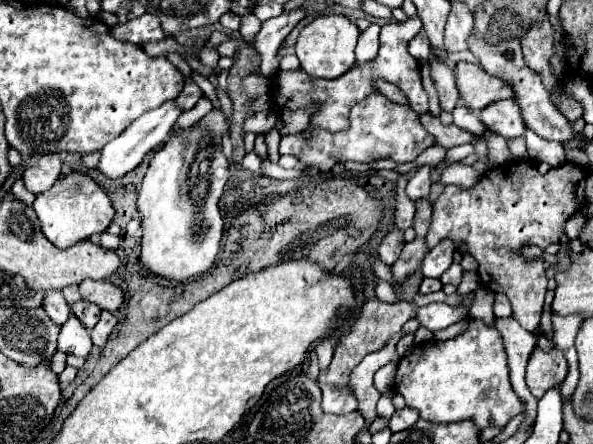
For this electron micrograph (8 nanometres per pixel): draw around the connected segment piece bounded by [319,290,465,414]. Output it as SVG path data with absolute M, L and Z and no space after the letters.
M441 290L435 292L435 294L421 294L421 302L413 300L413 304L407 304L407 302L381 302L377 298L367 300L363 304L357 320L351 324L351 330L345 336L339 338L329 368L321 370L321 374L319 374L319 386L321 386L322 390L321 408L323 412L329 412L329 414L347 414L347 412L353 412L357 408L357 400L355 400L355 396L351 396L351 390L347 388L347 376L351 374L351 368L355 368L355 364L359 364L359 360L363 360L363 356L381 350L383 344L387 344L401 330L401 326L409 318L415 316L415 308L419 304L427 306L431 302L445 302L449 306L461 306L463 300L465 300L465 296L461 296L457 292L451 294L451 296L447 296Z

